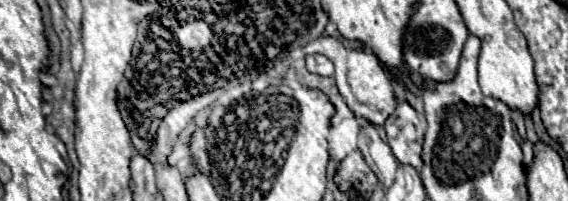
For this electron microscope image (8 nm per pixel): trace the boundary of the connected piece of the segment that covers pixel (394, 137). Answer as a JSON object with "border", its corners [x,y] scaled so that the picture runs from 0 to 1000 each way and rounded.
{"border":[[[701,502],[697,552],[680,592],[680,682],[704,811],[743,831],[743,711],[750,662],[750,592],[722,532],[718,502]]]}

